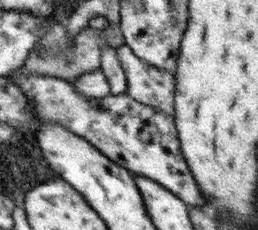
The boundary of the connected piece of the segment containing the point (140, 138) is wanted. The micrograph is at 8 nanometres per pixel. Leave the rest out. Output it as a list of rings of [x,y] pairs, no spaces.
[[[28,74],[18,81],[23,91],[38,105],[39,120],[68,125],[74,133],[91,141],[106,157],[130,170],[134,175],[152,178],[177,194],[189,207],[207,207],[198,182],[180,151],[180,140],[174,119],[144,105],[124,94],[112,94],[104,98],[86,98],[80,94],[74,82],[64,78]]]

